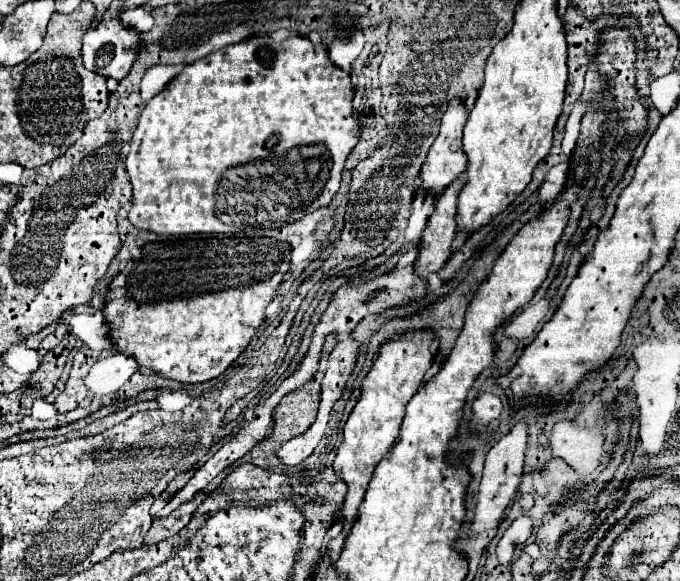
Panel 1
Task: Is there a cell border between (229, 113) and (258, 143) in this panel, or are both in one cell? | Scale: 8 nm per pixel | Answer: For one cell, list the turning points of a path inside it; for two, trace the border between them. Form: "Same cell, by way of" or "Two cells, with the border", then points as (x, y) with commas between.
Same cell, by way of (243, 126)

